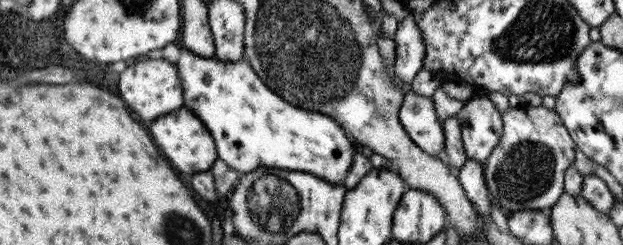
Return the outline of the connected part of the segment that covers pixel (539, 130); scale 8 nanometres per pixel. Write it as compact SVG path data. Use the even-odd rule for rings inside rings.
M542 105L508 107L501 120L502 135L482 168L488 195L504 214L549 210L564 192L563 172L573 163L575 143L554 109Z

